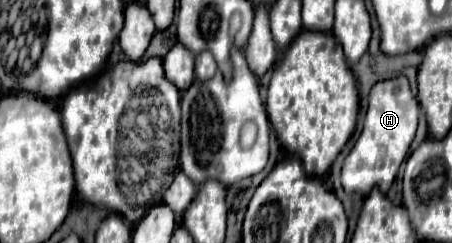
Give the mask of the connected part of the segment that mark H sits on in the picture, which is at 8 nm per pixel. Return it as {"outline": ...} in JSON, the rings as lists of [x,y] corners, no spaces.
{"outline":[[[407,77],[389,79],[373,87],[373,95],[369,95],[369,109],[363,133],[343,163],[341,185],[345,193],[369,195],[373,187],[379,187],[383,193],[389,191],[415,139],[417,119],[419,119],[419,103],[411,93]]]}

